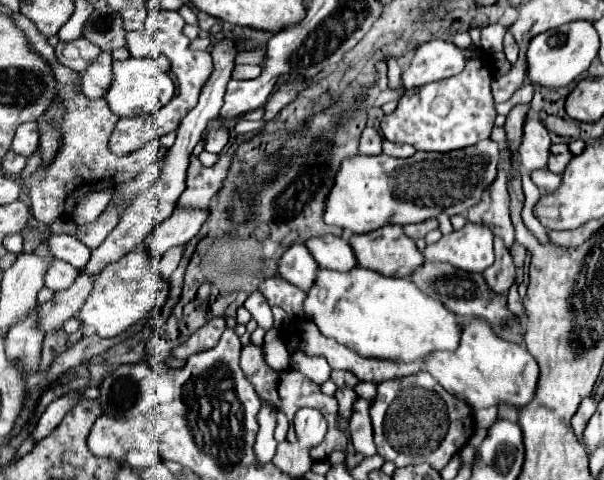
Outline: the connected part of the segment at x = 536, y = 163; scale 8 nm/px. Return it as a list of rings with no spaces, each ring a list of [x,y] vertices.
[[[529,112],[529,114],[525,116],[523,142],[521,142],[521,148],[519,148],[521,166],[523,166],[525,170],[545,168],[547,158],[549,158],[549,148],[551,148],[551,140],[549,140],[547,128],[539,122],[539,118],[535,118],[535,116]]]

